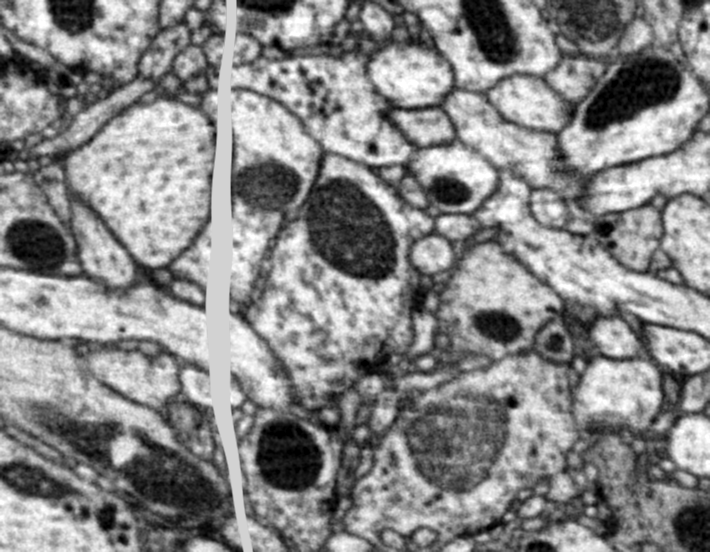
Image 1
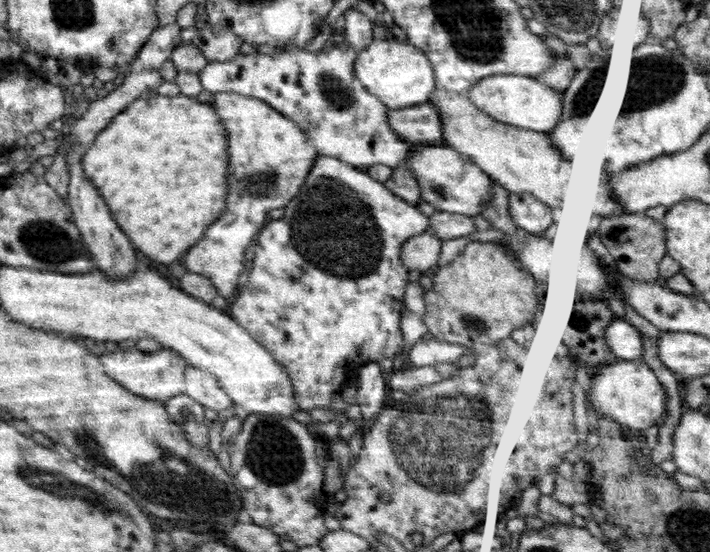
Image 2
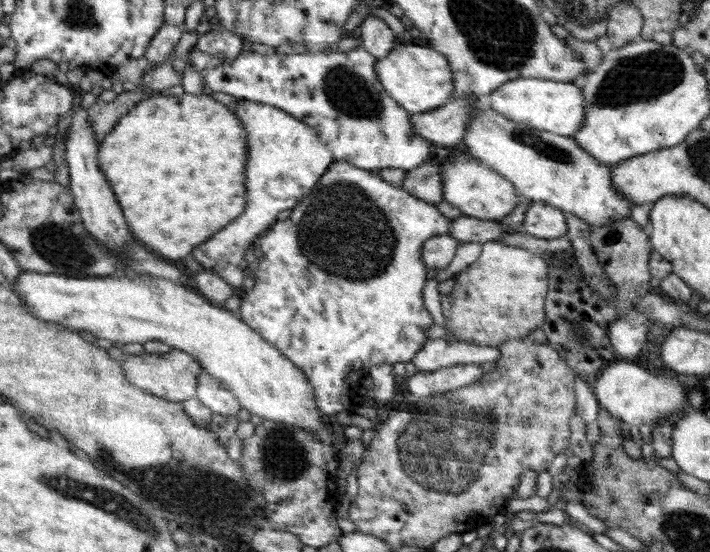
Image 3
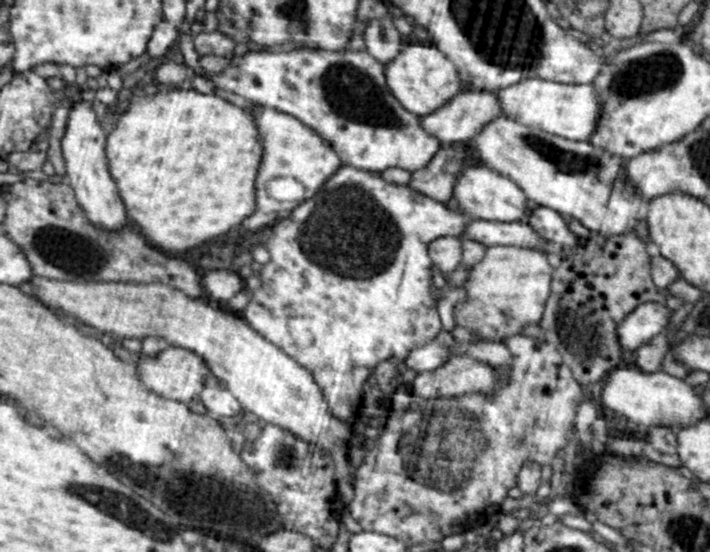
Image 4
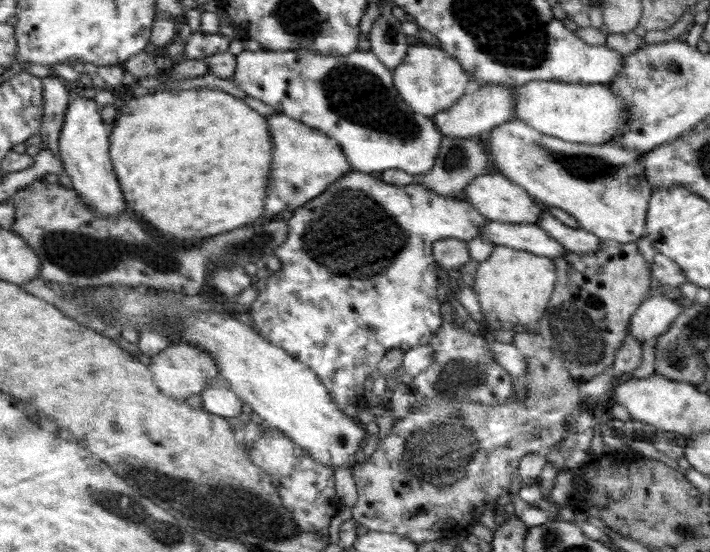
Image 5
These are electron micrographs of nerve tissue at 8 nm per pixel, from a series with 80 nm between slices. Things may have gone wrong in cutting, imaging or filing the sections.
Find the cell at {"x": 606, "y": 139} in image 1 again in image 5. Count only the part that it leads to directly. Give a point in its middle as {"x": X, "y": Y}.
{"x": 669, "y": 87}

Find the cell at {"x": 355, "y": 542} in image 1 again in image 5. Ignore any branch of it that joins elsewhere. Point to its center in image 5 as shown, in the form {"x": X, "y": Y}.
{"x": 378, "y": 544}

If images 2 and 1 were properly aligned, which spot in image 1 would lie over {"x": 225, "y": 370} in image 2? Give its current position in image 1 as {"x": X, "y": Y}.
{"x": 242, "y": 372}

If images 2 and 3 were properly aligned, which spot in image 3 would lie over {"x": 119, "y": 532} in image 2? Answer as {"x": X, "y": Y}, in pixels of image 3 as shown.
{"x": 125, "y": 533}

